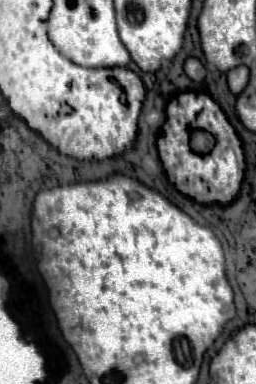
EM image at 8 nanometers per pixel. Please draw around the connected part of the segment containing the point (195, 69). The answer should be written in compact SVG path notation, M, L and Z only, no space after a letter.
M189 57L189 59L185 61L183 69L185 69L185 75L187 75L191 81L195 81L195 83L201 83L201 81L205 79L205 75L207 75L203 63L201 63L197 57Z

